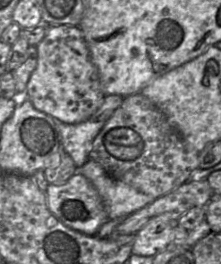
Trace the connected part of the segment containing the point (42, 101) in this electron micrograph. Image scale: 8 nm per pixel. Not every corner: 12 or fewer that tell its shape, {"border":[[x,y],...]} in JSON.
{"border":[[47,26],[24,96],[67,124],[102,105],[79,26]]}

